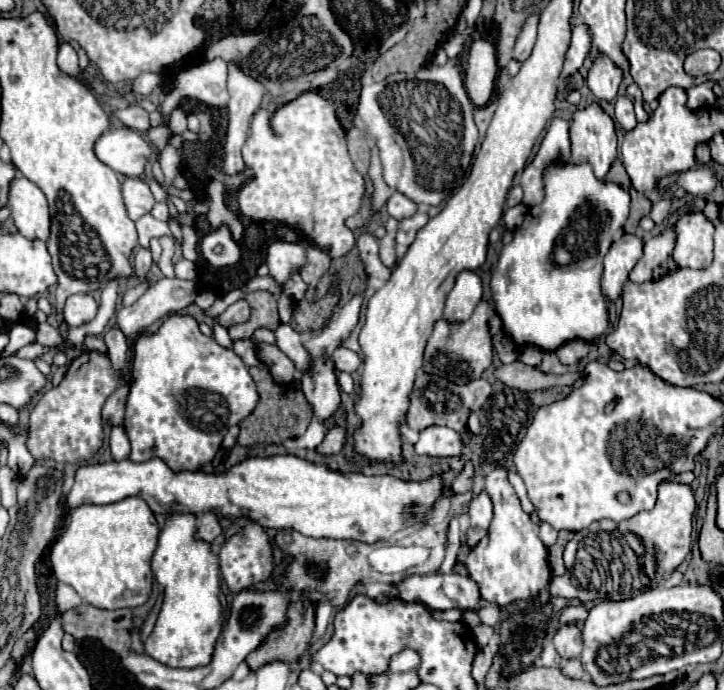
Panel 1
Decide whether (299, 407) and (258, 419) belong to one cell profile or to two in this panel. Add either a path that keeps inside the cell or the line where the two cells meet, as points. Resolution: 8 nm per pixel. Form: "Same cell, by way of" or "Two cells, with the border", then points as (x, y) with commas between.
Same cell, by way of (276, 403)

